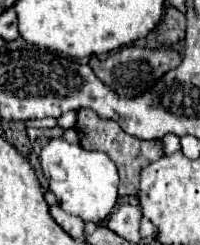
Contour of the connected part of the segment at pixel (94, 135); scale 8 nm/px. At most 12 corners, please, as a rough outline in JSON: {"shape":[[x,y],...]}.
{"shape":[[91,109],[77,113],[81,147],[119,169],[119,197],[135,195],[139,173],[163,157]]}

